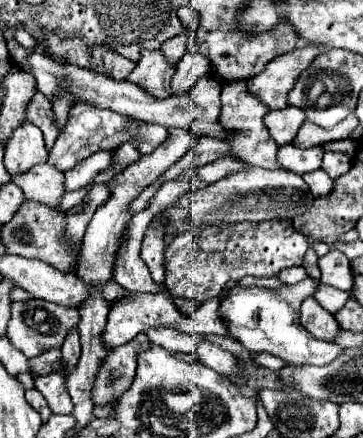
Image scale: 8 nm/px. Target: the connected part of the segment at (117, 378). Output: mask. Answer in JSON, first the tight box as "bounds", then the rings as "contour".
{"bounds":[93,333,149,405],"contour":[[[145,333],[137,335],[133,341],[113,347],[107,357],[101,361],[101,367],[97,371],[95,383],[93,383],[93,405],[109,405],[111,397],[121,397],[129,385],[135,379],[135,357],[141,347],[145,347],[149,339]]]}

